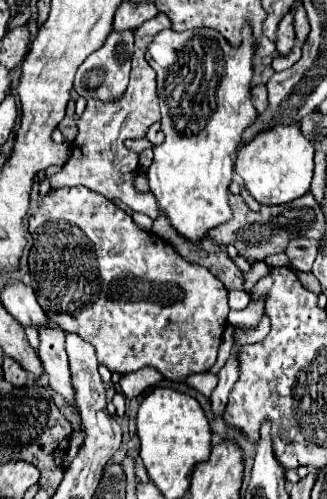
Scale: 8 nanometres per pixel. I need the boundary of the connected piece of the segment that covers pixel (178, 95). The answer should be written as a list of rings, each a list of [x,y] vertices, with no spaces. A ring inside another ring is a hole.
[[[248,26],[242,30],[242,36],[244,40],[236,50],[216,30],[198,28],[180,34],[174,30],[162,30],[148,46],[148,64],[158,74],[160,124],[166,140],[160,146],[154,146],[154,160],[146,174],[150,178],[150,192],[158,202],[160,214],[164,214],[170,220],[170,226],[192,244],[204,240],[208,230],[232,218],[228,206],[228,186],[232,178],[230,154],[240,146],[240,134],[244,128],[256,120],[256,110],[250,100],[252,56],[256,46]]]

